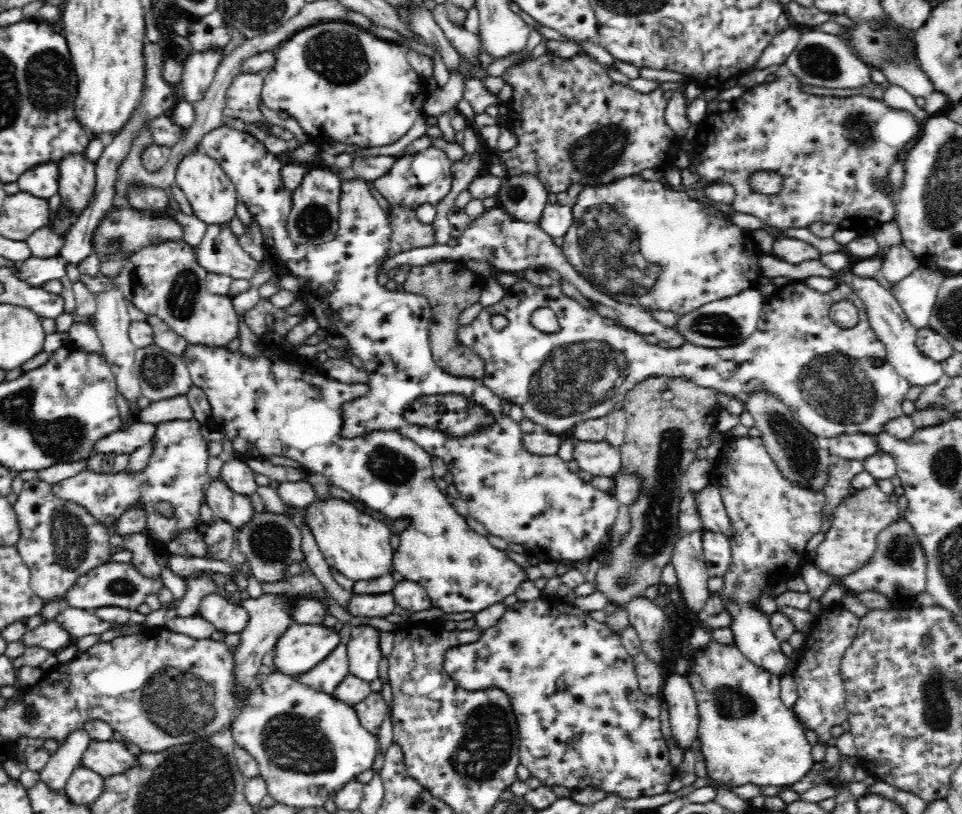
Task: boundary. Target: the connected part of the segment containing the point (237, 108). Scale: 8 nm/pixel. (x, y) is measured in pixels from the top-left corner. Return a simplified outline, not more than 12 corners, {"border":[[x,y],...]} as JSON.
{"border":[[242,72],[227,90],[225,119],[263,122],[278,138],[290,131],[267,122],[260,111],[264,72]]}

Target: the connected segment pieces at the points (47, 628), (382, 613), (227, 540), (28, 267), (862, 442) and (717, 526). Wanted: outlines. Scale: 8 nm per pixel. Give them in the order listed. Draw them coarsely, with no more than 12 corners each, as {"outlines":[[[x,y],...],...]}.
{"outlines":[[[56,620],[27,631],[26,647],[54,653],[75,642]],[[353,594],[352,616],[385,618],[398,611],[394,595]],[[214,519],[204,529],[206,559],[224,561],[234,548],[236,527]],[[30,257],[18,263],[16,277],[38,288],[66,277],[66,260]],[[872,434],[828,438],[834,458],[863,461],[879,451]],[[718,487],[698,490],[696,505],[706,531],[734,536]]]}

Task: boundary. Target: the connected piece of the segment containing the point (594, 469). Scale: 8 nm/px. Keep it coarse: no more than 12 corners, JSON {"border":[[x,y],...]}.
{"border":[[573,439],[579,467],[610,478],[621,468],[621,450],[608,441]]}

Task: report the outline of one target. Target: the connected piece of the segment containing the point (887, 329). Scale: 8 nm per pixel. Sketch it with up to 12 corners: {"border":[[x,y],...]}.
{"border":[[872,278],[840,280],[864,303],[887,362],[911,385],[945,373],[915,343],[918,328],[898,299]]}

